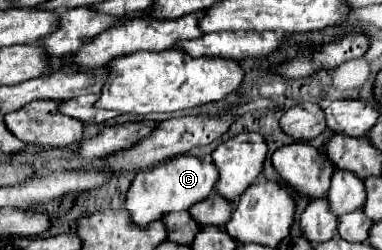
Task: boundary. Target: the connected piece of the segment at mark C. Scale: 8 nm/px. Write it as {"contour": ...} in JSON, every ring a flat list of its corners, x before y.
{"contour":[[179,155,171,163,161,163,157,167,139,171,127,191,125,209,131,213,133,223,149,225,151,221,165,217,165,213,191,209,193,203,199,203,205,197,209,197,215,183,217,183,217,167,213,163,205,163,199,157,191,155]]}

